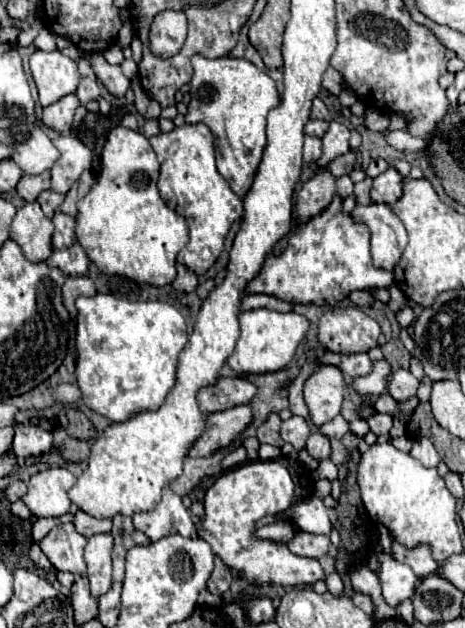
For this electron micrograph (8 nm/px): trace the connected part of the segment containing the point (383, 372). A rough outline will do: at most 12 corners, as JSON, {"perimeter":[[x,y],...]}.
{"perimeter":[[385,358],[373,364],[371,374],[353,378],[359,394],[385,392],[391,364]]}

